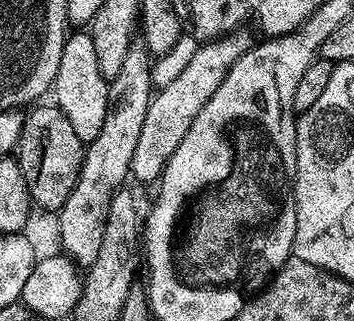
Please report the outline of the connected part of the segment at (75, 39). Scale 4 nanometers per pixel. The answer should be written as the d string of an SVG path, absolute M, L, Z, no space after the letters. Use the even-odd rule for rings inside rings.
M69 33L64 39L62 60L58 64L58 76L54 83L55 105L70 120L78 140L89 143L95 140L98 132L102 132L102 123L108 111L109 79L102 76L102 68L98 68L98 55L94 52L94 40L91 33Z

